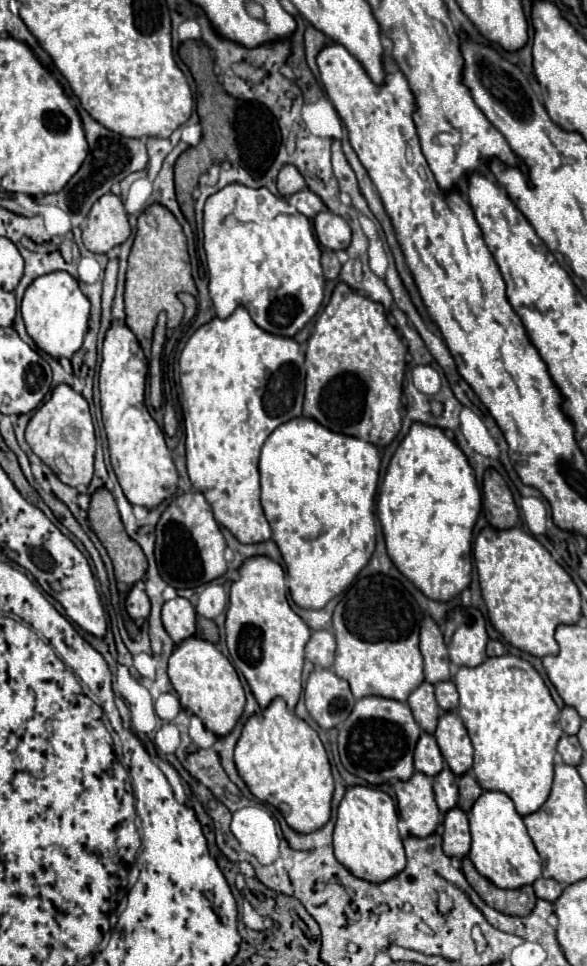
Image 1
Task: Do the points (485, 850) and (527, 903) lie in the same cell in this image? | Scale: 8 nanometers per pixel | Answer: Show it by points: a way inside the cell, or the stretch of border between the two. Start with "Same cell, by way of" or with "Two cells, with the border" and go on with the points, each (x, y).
Two cells, with the border (468, 855), (468, 858), (474, 863), (476, 870), (484, 878), (488, 878), (492, 884), (498, 886), (498, 888), (515, 890), (522, 886), (532, 885)

